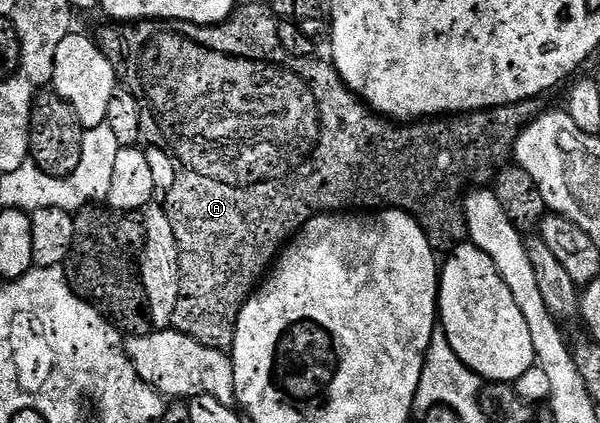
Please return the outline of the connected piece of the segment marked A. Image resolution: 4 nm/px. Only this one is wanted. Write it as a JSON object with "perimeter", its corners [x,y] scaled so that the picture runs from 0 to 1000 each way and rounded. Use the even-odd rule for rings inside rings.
{"perimeter":[[[262,45],[262,73],[235,106],[235,121],[242,125],[235,135],[232,173],[220,194],[232,213],[240,246],[262,274],[262,305],[275,322],[273,340],[280,359],[295,383],[295,411],[292,433],[273,459],[272,482],[278,508],[285,518],[285,539],[292,546],[292,565],[298,574],[298,716],[292,716],[292,745],[288,747],[287,775],[308,787],[313,797],[323,797],[332,811],[345,820],[358,820],[377,830],[387,827],[388,785],[395,778],[398,735],[408,723],[408,709],[415,695],[428,681],[432,667],[443,652],[445,638],[453,629],[458,610],[475,586],[478,572],[490,551],[498,548],[518,515],[530,504],[565,504],[570,499],[633,499],[637,494],[668,494],[690,513],[702,532],[702,544],[712,556],[723,591],[753,591],[755,582],[770,577],[777,567],[775,487],[772,468],[783,444],[782,426],[788,418],[788,437],[808,442],[828,416],[828,402],[837,397],[855,371],[855,343],[862,336],[862,322],[868,307],[882,296],[905,265],[903,241],[895,234],[877,234],[857,248],[830,248],[817,260],[795,258],[788,267],[742,274],[730,272],[720,281],[697,281],[687,291],[657,293],[637,270],[617,262],[607,236],[597,229],[590,213],[583,210],[568,175],[555,161],[547,142],[508,139],[508,201],[518,210],[522,229],[508,229],[508,248],[522,248],[512,262],[498,262],[498,239],[492,225],[482,225],[482,215],[472,215],[472,243],[455,243],[455,229],[425,229],[425,220],[412,220],[412,239],[395,243],[365,243],[362,239],[362,210],[345,210],[355,201],[352,177],[335,177],[328,168],[328,111],[332,92],[343,92],[345,78],[337,61],[320,59],[313,45]]]}

